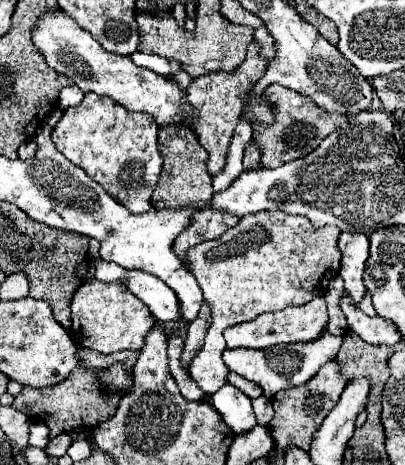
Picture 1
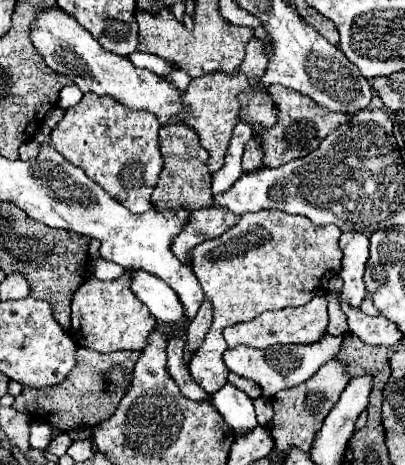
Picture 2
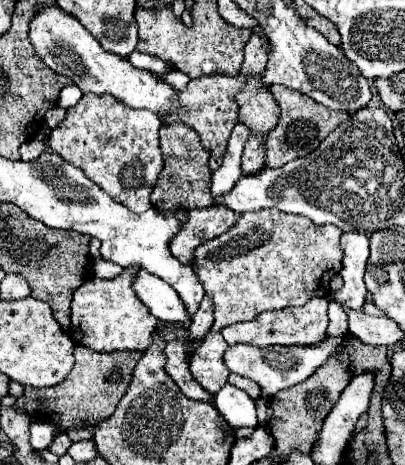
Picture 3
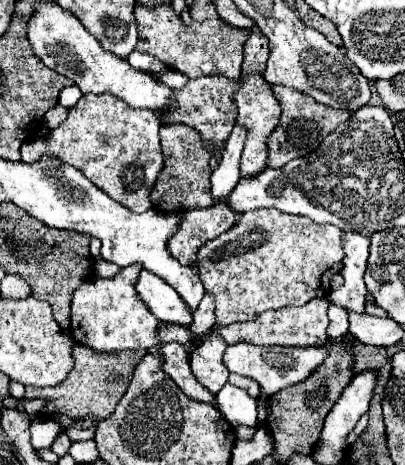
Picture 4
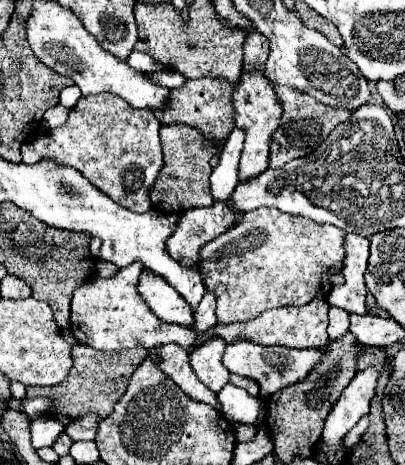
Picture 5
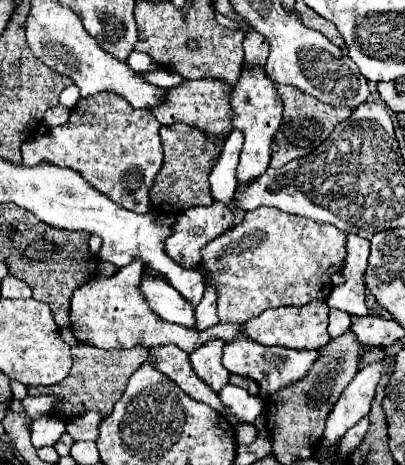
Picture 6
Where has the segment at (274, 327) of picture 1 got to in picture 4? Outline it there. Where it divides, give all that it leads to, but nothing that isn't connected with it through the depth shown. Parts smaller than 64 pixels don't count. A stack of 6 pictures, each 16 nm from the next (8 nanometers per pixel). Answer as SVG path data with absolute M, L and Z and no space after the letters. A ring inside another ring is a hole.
M314 298L308 304L300 308L282 308L282 310L268 310L256 316L254 320L240 322L240 324L230 324L220 328L218 332L224 336L228 344L238 344L238 342L248 342L256 346L318 346L324 344L328 338L326 328L328 328L328 300L326 298Z

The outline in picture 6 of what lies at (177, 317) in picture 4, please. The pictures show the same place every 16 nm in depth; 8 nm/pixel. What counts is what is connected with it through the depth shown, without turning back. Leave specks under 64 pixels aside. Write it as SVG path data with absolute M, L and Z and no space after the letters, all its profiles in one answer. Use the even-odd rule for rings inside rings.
M142 274L140 278L140 292L148 306L166 322L174 322L186 328L192 328L194 324L194 310L190 304L160 276Z

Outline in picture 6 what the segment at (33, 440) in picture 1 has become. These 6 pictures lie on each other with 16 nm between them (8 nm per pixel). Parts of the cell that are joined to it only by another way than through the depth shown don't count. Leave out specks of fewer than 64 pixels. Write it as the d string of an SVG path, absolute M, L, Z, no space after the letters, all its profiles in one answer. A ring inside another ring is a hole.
M42 416L32 422L30 430L32 430L34 448L42 448L42 446L54 446L58 436L64 434L66 426L56 416Z

